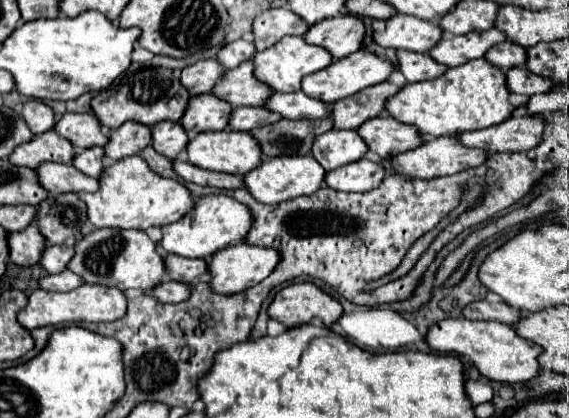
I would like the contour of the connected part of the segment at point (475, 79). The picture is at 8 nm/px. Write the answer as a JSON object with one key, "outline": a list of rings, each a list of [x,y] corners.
{"outline":[[[480,57],[458,67],[450,67],[446,75],[440,75],[438,79],[404,85],[386,101],[386,111],[398,121],[414,125],[420,133],[430,133],[434,137],[458,135],[462,131],[484,129],[508,119],[514,111],[508,101],[508,93],[504,71]]]}

